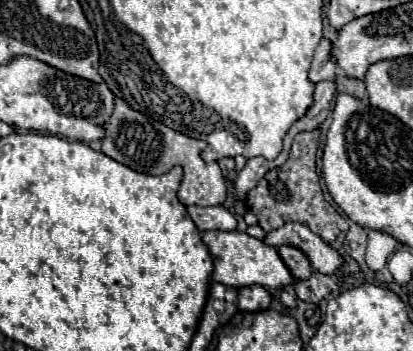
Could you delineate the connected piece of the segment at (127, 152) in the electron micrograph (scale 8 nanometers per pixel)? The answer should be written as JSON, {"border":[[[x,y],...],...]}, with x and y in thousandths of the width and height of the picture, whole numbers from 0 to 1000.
{"border":[[[276,282],[276,316],[252,350],[252,396],[247,396],[247,436],[271,447],[276,459],[358,499],[392,499],[412,476],[436,470],[446,481],[446,504],[431,538],[431,567],[441,584],[538,584],[547,567],[547,516],[533,493],[533,476],[523,459],[499,464],[484,447],[484,430],[499,419],[494,402],[465,396],[455,385],[441,385],[431,373],[416,373],[412,362],[397,362],[387,345],[358,339],[358,328],[310,305],[300,282]]]}

